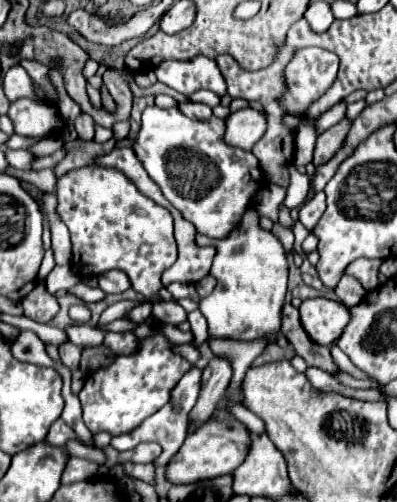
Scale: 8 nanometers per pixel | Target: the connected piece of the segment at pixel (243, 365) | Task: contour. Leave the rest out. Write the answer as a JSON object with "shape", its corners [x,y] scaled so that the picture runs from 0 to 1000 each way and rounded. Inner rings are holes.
{"shape":[[[534,675],[534,687],[529,695],[544,703],[544,707],[559,707],[569,715],[584,719],[584,735],[589,735],[589,747],[584,747],[584,763],[574,771],[574,783],[589,799],[605,799],[605,763],[615,755],[615,743],[625,735],[625,727],[665,699],[665,675],[640,675],[635,683],[605,683],[605,679],[589,679],[589,675]]]}

